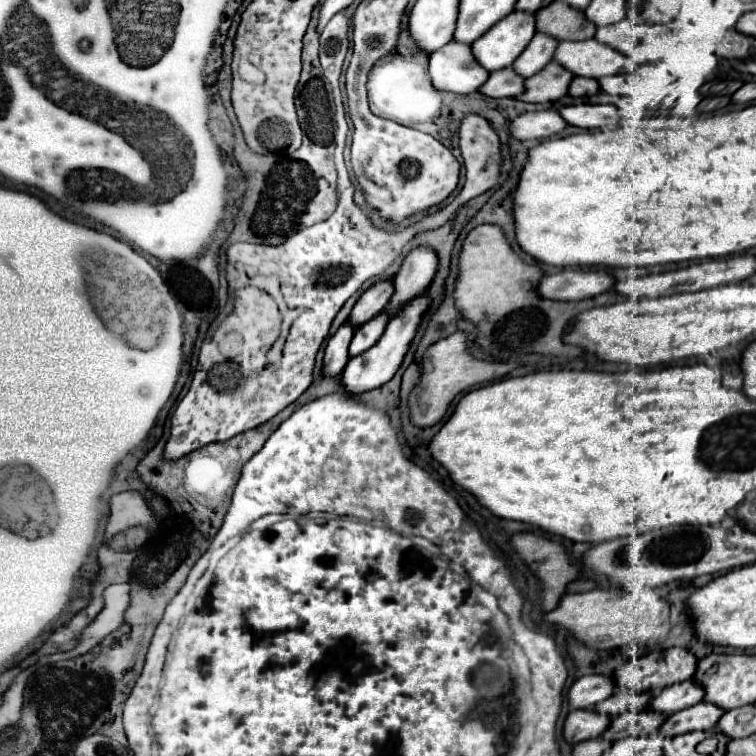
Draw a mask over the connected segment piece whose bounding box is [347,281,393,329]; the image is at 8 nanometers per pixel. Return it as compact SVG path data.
M381 281L381 283L375 283L369 291L365 291L361 295L361 299L355 303L351 315L349 315L349 325L351 327L361 327L363 323L371 321L375 315L379 315L385 305L389 303L393 295L393 283L391 281Z

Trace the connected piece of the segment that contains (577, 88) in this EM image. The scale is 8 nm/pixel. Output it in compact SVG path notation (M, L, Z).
M575 77L569 85L569 95L571 97L591 97L599 93L599 83L595 79L585 79L585 77Z

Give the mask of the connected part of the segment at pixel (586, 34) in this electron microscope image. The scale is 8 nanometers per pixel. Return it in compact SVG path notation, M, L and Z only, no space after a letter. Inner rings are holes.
M553 1L549 7L537 11L535 21L537 31L551 35L557 41L585 41L595 35L595 25L587 21L581 11L559 1Z

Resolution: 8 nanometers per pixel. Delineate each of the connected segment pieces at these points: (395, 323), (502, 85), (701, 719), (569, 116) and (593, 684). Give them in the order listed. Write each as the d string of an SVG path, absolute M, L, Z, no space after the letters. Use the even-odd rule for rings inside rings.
M423 293L421 297L413 299L411 303L407 303L399 315L395 315L389 323L387 323L387 329L385 333L381 335L381 339L371 347L367 349L367 353L361 353L359 357L353 357L349 359L349 363L345 365L343 373L341 373L341 379L343 379L343 389L351 395L359 395L359 393L365 393L365 391L371 391L371 389L377 389L381 385L385 385L399 369L407 349L409 349L409 343L413 341L415 333L417 333L417 327L419 327L419 321L421 321L421 315L427 311L429 307L429 297L427 293Z
M513 69L495 71L489 75L479 93L487 97L517 97L523 93L523 77L519 77Z
M701 701L689 709L669 715L667 723L663 723L659 733L667 735L667 737L675 737L675 735L683 735L687 731L709 731L717 725L721 715L723 715L723 709Z
M571 105L561 107L559 115L575 127L581 129L599 129L599 127L617 127L619 123L619 109L615 105Z
M585 675L571 685L567 693L567 701L571 709L589 709L595 707L599 701L605 701L615 691L615 683L611 677L605 675Z

